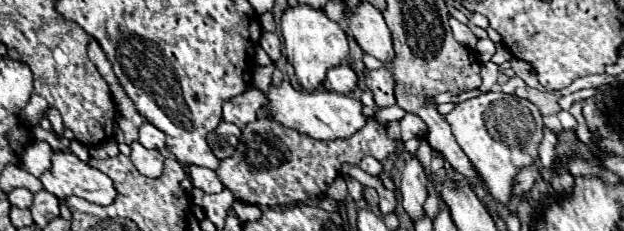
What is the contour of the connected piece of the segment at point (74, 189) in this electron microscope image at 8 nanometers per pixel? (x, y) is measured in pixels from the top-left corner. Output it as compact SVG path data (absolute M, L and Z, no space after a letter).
M52 151L52 167L42 173L40 181L58 199L76 195L98 205L110 205L116 197L112 179L82 163L74 153Z

